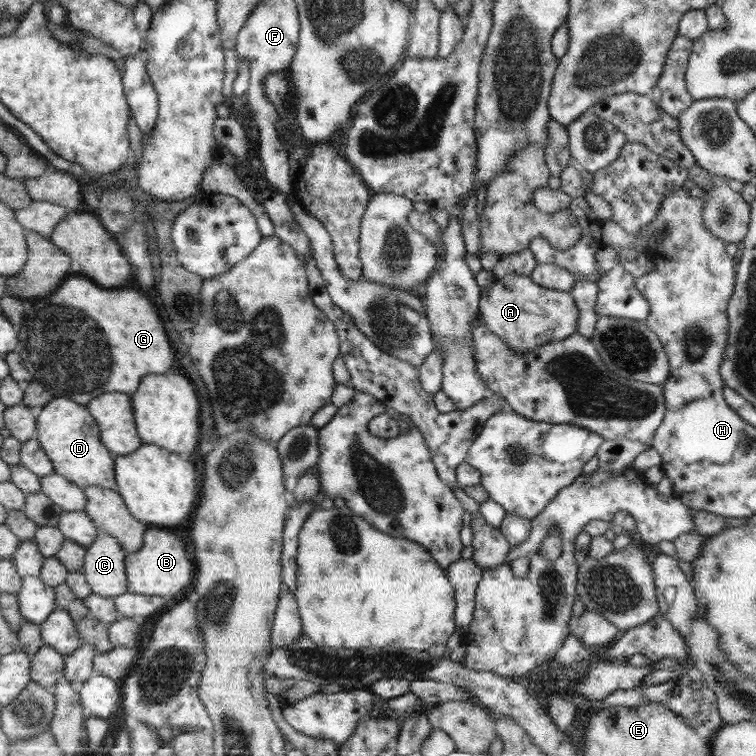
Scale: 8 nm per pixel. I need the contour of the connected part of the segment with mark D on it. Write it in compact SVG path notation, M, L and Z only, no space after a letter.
M54 398L36 417L36 434L44 453L54 467L53 472L80 487L101 486L117 490L114 474L114 455L104 447L100 427L85 405L68 398Z

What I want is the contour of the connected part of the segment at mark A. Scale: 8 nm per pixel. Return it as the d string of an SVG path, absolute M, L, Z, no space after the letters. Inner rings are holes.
M509 274L502 279L495 278L495 281L491 282L487 288L482 288L478 317L511 349L514 349L517 353L527 353L540 345L563 341L564 338L568 338L572 333L576 333L579 310L575 299L571 297L569 292L550 290L536 284L530 277Z

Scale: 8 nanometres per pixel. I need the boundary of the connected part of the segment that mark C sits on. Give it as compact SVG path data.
M98 531L94 542L87 546L83 573L93 593L117 597L128 590L125 573L127 551L108 533Z

